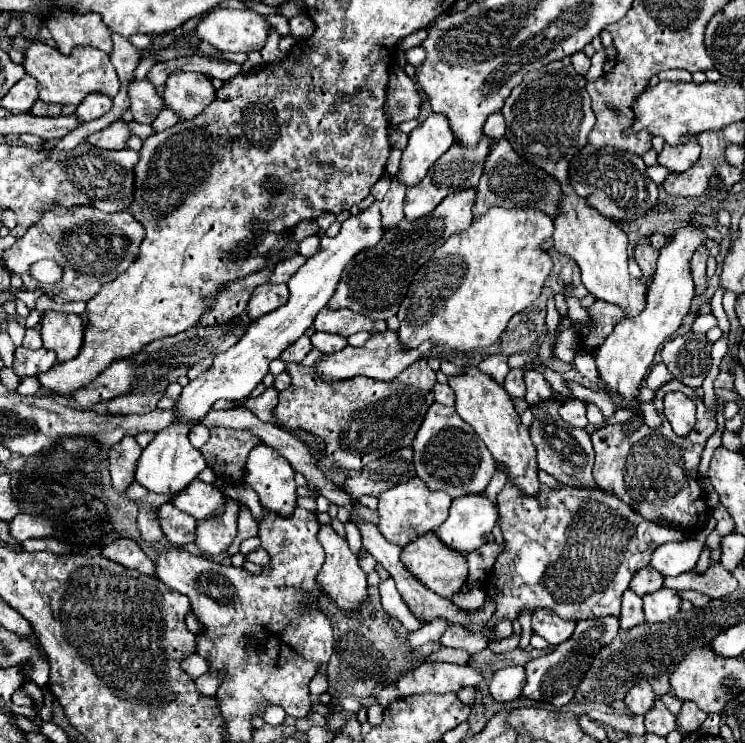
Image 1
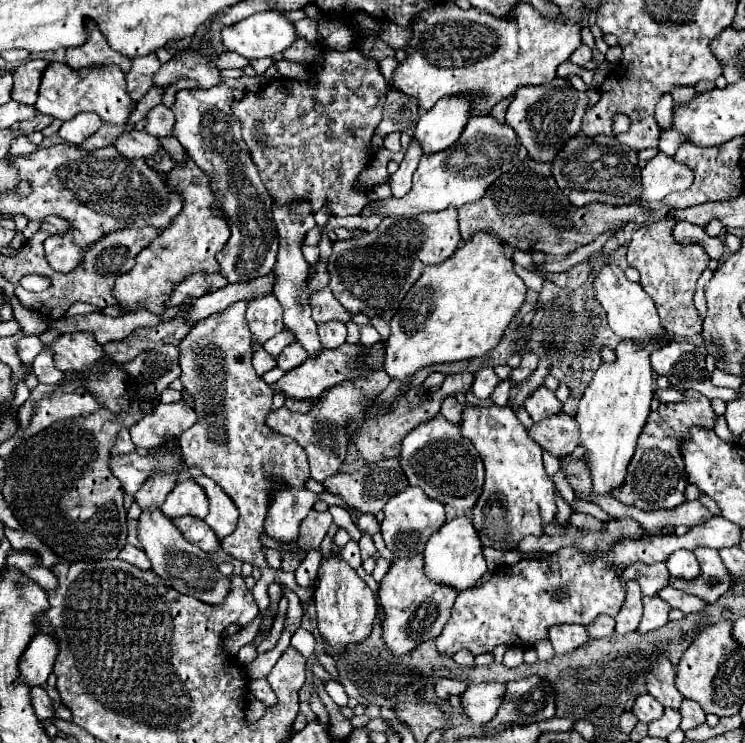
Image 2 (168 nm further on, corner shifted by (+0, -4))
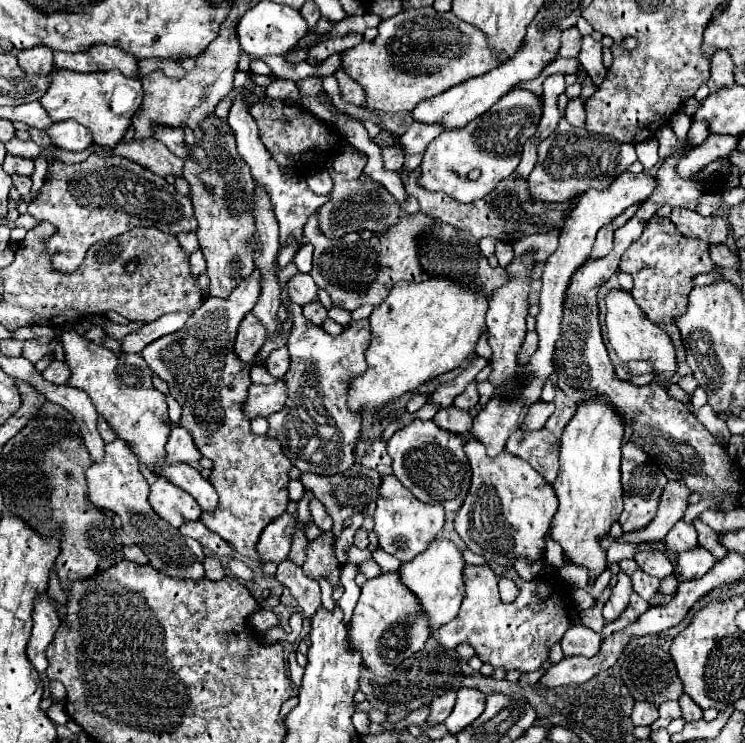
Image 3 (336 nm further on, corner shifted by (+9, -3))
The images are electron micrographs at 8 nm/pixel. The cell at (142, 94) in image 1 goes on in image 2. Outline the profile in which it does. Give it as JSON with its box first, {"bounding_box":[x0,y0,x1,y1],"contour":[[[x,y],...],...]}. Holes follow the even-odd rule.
{"bounding_box":[146,105,174,137],"contour":[[[156,105],[148,113],[146,133],[154,135],[154,137],[170,137],[172,135],[172,127],[174,127],[174,115],[172,115],[172,111],[168,107]]]}

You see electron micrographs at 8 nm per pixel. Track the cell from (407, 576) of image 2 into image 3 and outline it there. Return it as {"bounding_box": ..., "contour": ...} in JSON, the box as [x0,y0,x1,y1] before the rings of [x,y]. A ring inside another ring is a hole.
{"bounding_box":[349,570,431,676],"contour":[[[395,570],[379,574],[361,586],[361,596],[349,622],[349,642],[361,652],[365,666],[369,666],[375,674],[385,676],[425,646],[431,634],[427,624],[429,618],[423,606],[419,606],[419,598],[401,582],[399,570]]]}

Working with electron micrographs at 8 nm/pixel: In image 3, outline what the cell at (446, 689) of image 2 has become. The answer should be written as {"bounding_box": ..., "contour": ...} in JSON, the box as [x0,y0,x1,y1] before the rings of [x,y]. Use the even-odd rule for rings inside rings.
{"bounding_box":[427,690,457,726],"contour":[[[445,690],[441,696],[437,696],[437,698],[431,702],[431,714],[429,714],[427,722],[429,722],[431,726],[443,722],[443,720],[447,718],[447,714],[453,710],[455,698],[457,698],[457,692],[455,692],[455,690]]]}

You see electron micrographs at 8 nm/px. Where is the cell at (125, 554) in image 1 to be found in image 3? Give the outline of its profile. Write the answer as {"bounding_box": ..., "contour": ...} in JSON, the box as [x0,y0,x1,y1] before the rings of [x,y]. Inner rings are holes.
{"bounding_box":[123,546,147,564],"contour":[[[139,546],[123,548],[123,558],[125,558],[125,560],[131,560],[131,562],[135,562],[135,564],[147,564],[147,556],[143,554],[143,550],[139,550]]]}

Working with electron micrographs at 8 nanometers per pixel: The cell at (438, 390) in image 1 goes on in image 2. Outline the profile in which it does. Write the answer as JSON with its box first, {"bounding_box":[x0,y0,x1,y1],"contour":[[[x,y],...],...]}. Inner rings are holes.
{"bounding_box":[442,397,464,423],"contour":[[[448,397],[444,403],[442,403],[442,415],[452,421],[452,423],[462,423],[462,411],[464,411],[464,405],[460,405],[454,397]]]}

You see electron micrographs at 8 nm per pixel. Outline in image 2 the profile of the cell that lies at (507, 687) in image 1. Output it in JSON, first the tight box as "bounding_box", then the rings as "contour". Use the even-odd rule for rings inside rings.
{"bounding_box":[462,683,506,725],"contour":[[[478,683],[468,685],[462,695],[462,709],[472,725],[486,725],[496,715],[504,701],[506,685],[502,683]]]}

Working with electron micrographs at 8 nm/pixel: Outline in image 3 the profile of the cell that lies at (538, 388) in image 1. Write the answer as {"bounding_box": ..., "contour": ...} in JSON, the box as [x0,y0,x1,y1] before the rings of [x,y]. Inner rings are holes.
{"bounding_box":[521,400,555,430],"contour":[[[539,400],[539,402],[529,406],[529,412],[527,412],[521,428],[523,430],[539,430],[539,428],[545,426],[547,418],[553,412],[555,412],[555,402],[543,402],[543,400]]]}

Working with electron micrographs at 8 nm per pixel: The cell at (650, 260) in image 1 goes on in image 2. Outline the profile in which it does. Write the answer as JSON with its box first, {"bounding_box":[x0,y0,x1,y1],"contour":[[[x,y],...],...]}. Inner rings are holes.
{"bounding_box":[628,217,708,337],"contour":[[[664,217],[660,221],[652,221],[634,231],[632,241],[628,245],[628,265],[638,269],[642,289],[654,299],[660,315],[660,323],[664,325],[668,335],[694,337],[702,331],[702,319],[694,307],[694,287],[698,277],[708,269],[708,253],[692,243],[682,245],[672,237],[676,221],[674,217]]]}

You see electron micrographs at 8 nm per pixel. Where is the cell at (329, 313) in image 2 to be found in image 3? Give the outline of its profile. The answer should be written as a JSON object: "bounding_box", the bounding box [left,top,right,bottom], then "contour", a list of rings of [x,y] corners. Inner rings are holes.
{"bounding_box":[289,274,319,306],"contour":[[[297,274],[295,278],[289,280],[289,294],[291,300],[305,306],[319,300],[319,286],[313,282],[309,274]]]}

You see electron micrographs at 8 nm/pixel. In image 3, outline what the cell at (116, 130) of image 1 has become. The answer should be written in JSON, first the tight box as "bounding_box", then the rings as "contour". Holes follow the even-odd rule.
{"bounding_box":[113,138,183,176],"contour":[[[145,138],[145,140],[121,140],[115,148],[113,154],[135,160],[137,164],[145,166],[147,170],[151,170],[153,174],[159,176],[177,176],[183,174],[183,160],[177,158],[175,154],[171,154],[167,150],[167,146],[163,146],[161,142],[157,142],[155,138]]]}

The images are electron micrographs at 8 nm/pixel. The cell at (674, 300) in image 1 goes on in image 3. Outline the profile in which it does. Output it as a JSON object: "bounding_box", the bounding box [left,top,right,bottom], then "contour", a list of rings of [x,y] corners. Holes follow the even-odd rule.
{"bounding_box":[551,396,623,576],"contour":[[[603,396],[581,402],[571,422],[561,432],[561,452],[559,452],[559,476],[553,482],[555,494],[559,498],[559,510],[553,516],[551,536],[563,546],[563,554],[571,558],[573,564],[589,568],[589,574],[599,576],[605,566],[605,550],[599,546],[599,538],[609,532],[611,524],[619,520],[623,510],[623,490],[621,490],[621,444],[623,444],[623,414],[609,404]]]}

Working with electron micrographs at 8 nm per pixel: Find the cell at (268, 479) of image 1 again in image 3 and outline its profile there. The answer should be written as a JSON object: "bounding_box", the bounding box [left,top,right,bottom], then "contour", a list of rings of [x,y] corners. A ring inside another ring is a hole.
{"bounding_box":[257,512,295,562],"contour":[[[283,512],[279,518],[275,518],[261,534],[257,542],[257,550],[263,558],[263,562],[281,562],[287,558],[291,540],[295,534],[295,516],[289,512]]]}

